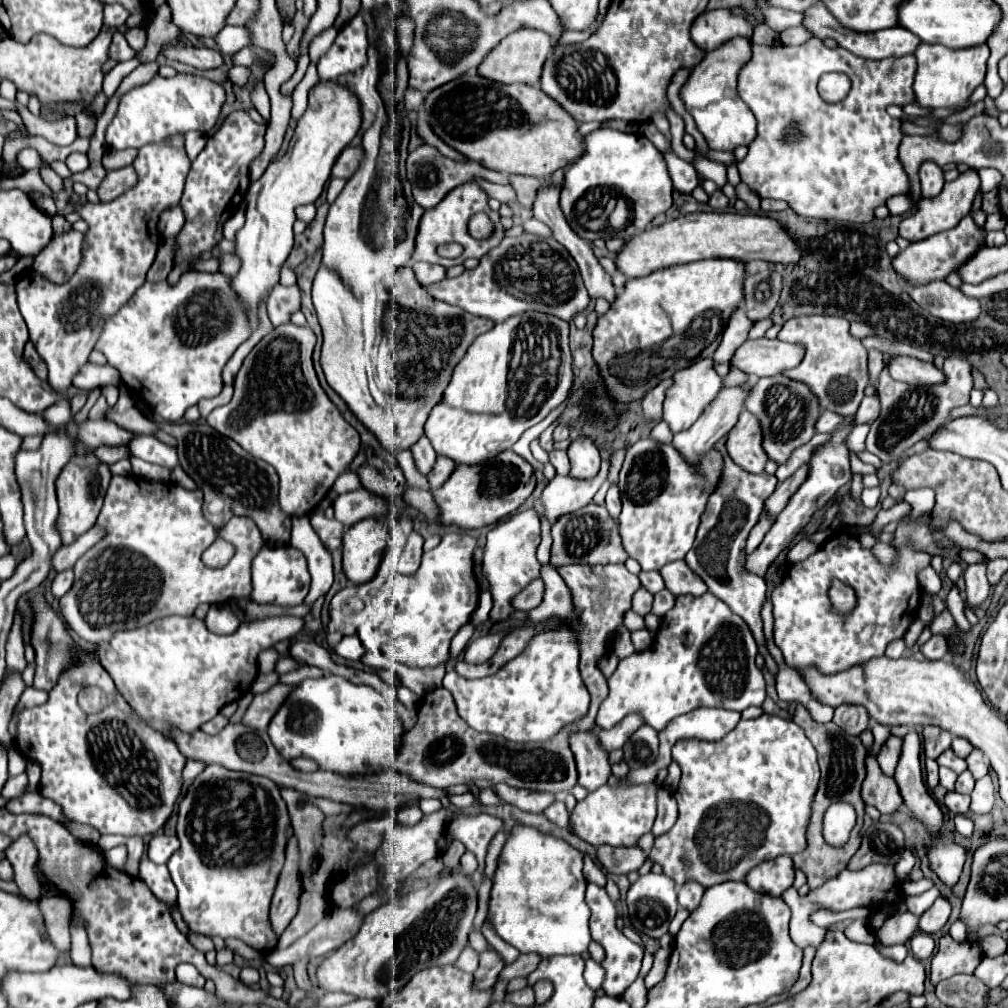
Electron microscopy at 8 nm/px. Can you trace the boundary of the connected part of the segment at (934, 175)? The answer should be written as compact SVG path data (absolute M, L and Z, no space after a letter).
M925 161L919 169L919 177L921 177L921 197L933 199L941 193L945 181L943 181L943 171L939 165Z

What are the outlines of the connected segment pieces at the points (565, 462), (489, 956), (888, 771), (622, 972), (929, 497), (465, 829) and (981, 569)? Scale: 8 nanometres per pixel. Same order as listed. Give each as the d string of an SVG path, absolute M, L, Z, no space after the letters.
M553 449L553 451L549 453L549 461L551 461L551 465L557 469L559 475L567 475L569 469L571 469L567 451L557 451L557 449Z
M493 949L483 951L483 953L479 955L479 959L481 959L481 961L479 961L479 967L477 967L477 971L473 973L473 979L475 979L473 987L475 987L475 989L491 989L493 983L497 981L497 977L499 977L501 969L503 969L503 961L501 961L501 957L497 955L497 951L493 951Z
M891 735L891 737L887 739L887 743L883 745L881 753L877 755L877 761L879 761L879 765L881 765L881 771L883 771L885 775L893 775L893 773L895 773L897 761L899 761L899 757L901 757L901 745L903 745L903 741L901 741L899 737Z
M587 883L587 891L585 891L585 903L591 909L591 917L589 917L589 929L591 929L591 939L595 943L599 943L605 949L605 957L601 961L601 967L605 969L605 981L601 985L601 989L605 991L605 995L613 995L619 997L623 995L623 991L637 979L639 969L641 969L641 959L643 959L643 945L637 945L633 941L629 941L617 927L615 927L615 919L617 912L615 903L611 901L611 897L607 895L607 891L595 883Z
M913 489L905 493L905 503L911 505L911 521L919 521L923 513L933 509L935 503L935 493L931 489Z
M481 813L477 817L457 817L451 825L449 825L449 833L453 835L453 839L459 839L465 843L465 847L469 851L475 853L477 861L479 861L479 869L473 873L473 883L475 887L481 885L481 873L485 869L485 853L487 847L493 839L493 835L503 827L503 821L497 819L495 815L489 813Z
M979 563L969 565L965 569L966 607L975 609L991 595L991 585L985 577L985 567L987 563Z

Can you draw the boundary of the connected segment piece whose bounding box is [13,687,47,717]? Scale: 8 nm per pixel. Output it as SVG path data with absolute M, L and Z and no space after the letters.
M27 687L27 689L23 691L23 695L21 695L17 707L15 707L13 717L17 715L17 709L35 707L35 705L41 705L41 703L45 703L45 701L47 701L47 693L45 693L45 691L37 691L37 689L33 689L33 687Z

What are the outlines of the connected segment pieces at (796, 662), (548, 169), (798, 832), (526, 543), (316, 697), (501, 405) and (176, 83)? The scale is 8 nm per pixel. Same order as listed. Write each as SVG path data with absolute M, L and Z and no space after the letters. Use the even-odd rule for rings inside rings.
M837 531L837 535L831 535L809 559L799 561L789 567L789 573L783 577L781 589L775 589L771 595L773 601L773 621L775 621L775 643L781 649L785 663L789 667L807 667L817 665L823 673L837 673L841 669L849 669L857 663L865 663L871 657L881 657L885 653L885 647L901 639L909 625L913 623L917 615L917 605L921 599L921 585L917 581L917 575L923 567L927 567L931 561L931 555L925 551L915 551L909 543L897 549L897 561L893 565L881 563L871 549L863 549L859 543L859 537L849 531ZM833 579L841 579L843 583L851 585L857 593L857 605L851 615L839 615L831 611L829 601L829 585ZM865 625L875 625L873 635L863 643L859 641L861 631Z
M467 73L433 89L423 105L433 131L455 151L487 169L507 175L547 179L557 169L567 169L585 153L579 123L541 89L529 85L503 85Z
M763 713L761 717L751 719L751 721L741 719L739 725L719 741L697 741L697 739L679 741L673 747L673 759L681 765L681 771L683 771L681 783L679 783L679 787L675 791L679 817L677 817L675 825L667 833L655 837L655 843L653 843L651 851L649 851L649 861L659 863L663 867L663 873L669 875L677 883L677 887L685 885L685 881L689 881L689 879L701 883L705 889L711 887L711 885L723 883L723 881L741 881L761 861L775 859L779 855L795 855L795 853L805 851L805 829L809 827L811 801L813 801L813 793L817 791L817 783L819 783L819 765L817 765L817 753L815 753L811 741L805 737L803 729L799 729L793 721L787 721L787 719L781 719L777 715L769 715L769 713Z
M535 509L513 513L489 529L487 543L483 549L483 569L491 583L491 595L493 595L491 619L495 623L507 619L513 613L511 599L519 591L523 591L533 579L540 577L541 563L535 557L539 543L541 543L541 523Z
M337 675L299 683L269 725L269 737L285 759L307 757L313 759L319 769L345 775L393 769L403 733L401 719L381 693Z
M523 313L503 323L497 323L491 331L479 335L467 349L465 357L457 363L451 383L447 385L443 399L433 407L425 423L425 437L437 455L449 457L455 463L479 465L493 459L497 453L511 449L521 433L553 409L557 409L571 387L571 353L569 353L569 323L545 313Z
M177 73L175 77L157 75L149 83L139 85L121 97L105 139L113 149L139 149L147 143L159 143L175 133L187 133L191 129L207 133L215 127L223 103L225 89L215 81L191 73Z

